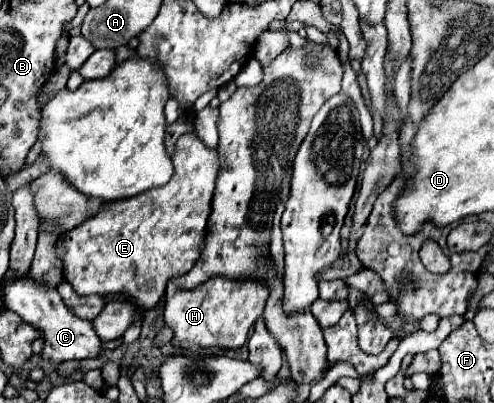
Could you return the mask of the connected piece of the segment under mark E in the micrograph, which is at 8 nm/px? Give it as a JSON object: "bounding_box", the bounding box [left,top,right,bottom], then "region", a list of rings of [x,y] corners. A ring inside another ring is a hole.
{"bounding_box":[59,133,221,309],"region":[[[191,133],[179,137],[173,165],[175,173],[167,185],[115,203],[103,203],[95,217],[65,233],[67,239],[59,245],[63,277],[79,295],[125,291],[139,307],[151,309],[163,299],[169,277],[183,275],[195,265],[207,237],[221,157],[217,149],[205,147],[205,143]]]}

